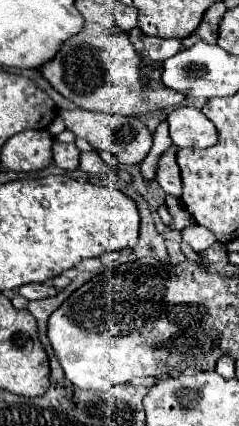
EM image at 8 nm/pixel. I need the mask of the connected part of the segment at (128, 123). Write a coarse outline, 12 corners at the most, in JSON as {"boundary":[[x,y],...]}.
{"boundary":[[63,109],[69,131],[139,165],[153,135],[137,117]]}

